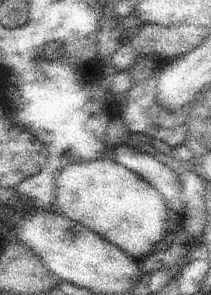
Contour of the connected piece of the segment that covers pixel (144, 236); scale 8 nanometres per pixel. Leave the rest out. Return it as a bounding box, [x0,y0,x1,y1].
[55,157,171,262]

